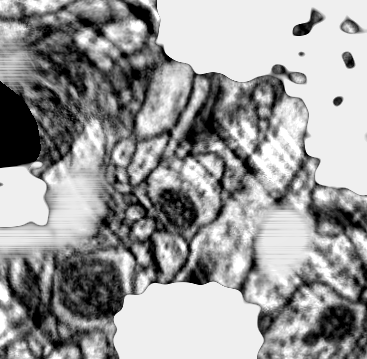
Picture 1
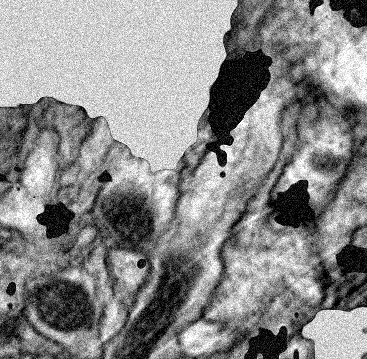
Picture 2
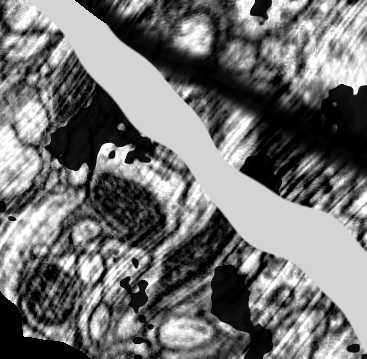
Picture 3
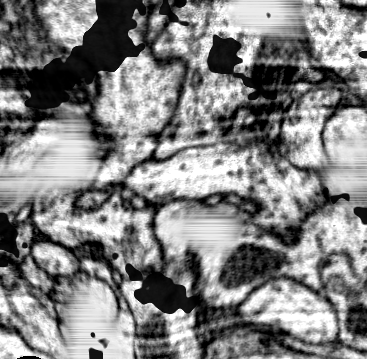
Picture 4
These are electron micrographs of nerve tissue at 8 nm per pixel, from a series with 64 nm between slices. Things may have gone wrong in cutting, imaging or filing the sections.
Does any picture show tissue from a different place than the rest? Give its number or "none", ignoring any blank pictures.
4

